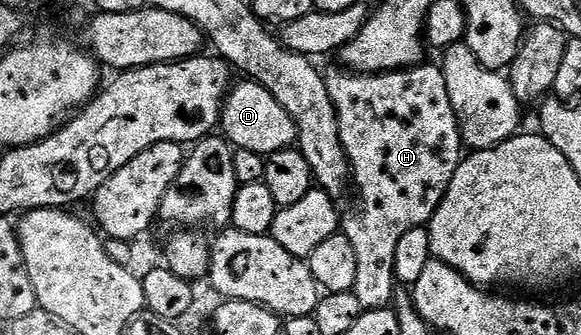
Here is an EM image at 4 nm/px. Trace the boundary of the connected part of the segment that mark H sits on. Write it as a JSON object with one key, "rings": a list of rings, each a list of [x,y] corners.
{"rings":[[[428,65],[409,66],[406,70],[392,70],[388,74],[329,73],[324,79],[338,116],[342,148],[346,148],[348,163],[352,165],[354,190],[360,193],[360,214],[352,214],[349,218],[347,215],[342,222],[342,232],[350,240],[358,260],[352,293],[358,296],[358,304],[362,304],[366,312],[393,305],[398,289],[394,272],[398,240],[402,240],[406,232],[431,222],[462,161],[460,124],[450,102],[446,78],[439,65]]]}

